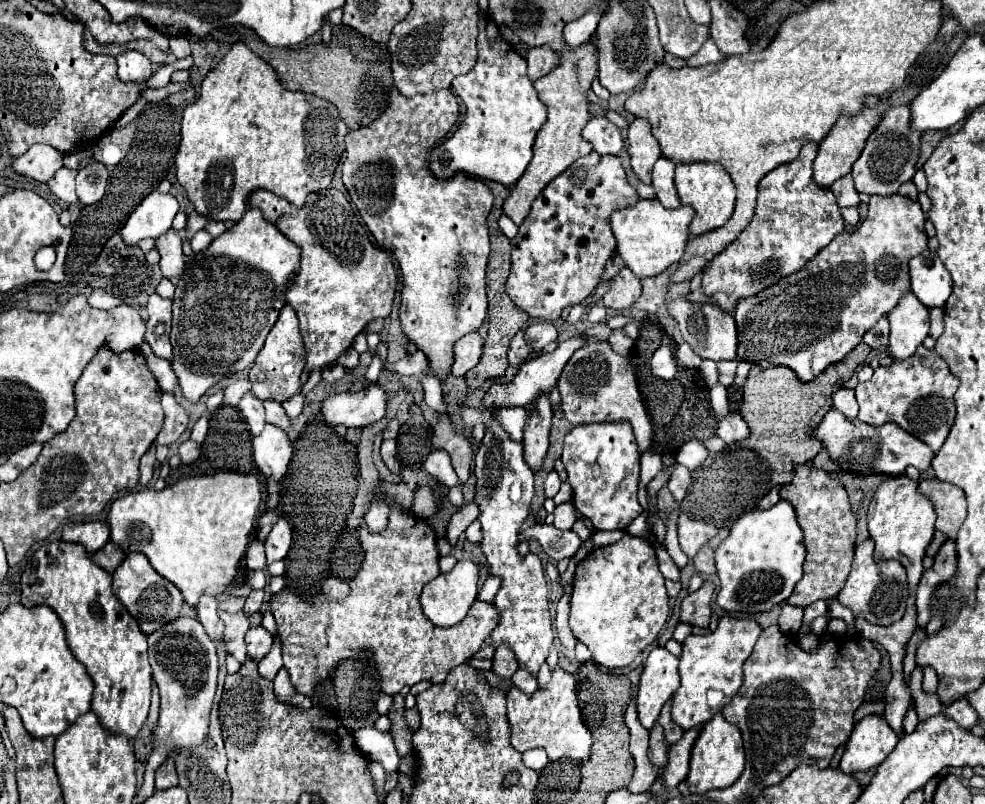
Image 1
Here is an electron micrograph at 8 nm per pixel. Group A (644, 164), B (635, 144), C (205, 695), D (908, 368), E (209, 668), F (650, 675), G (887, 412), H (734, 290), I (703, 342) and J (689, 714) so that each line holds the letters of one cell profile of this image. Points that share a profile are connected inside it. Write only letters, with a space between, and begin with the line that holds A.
A B
C E
D G
F
H
I
J

